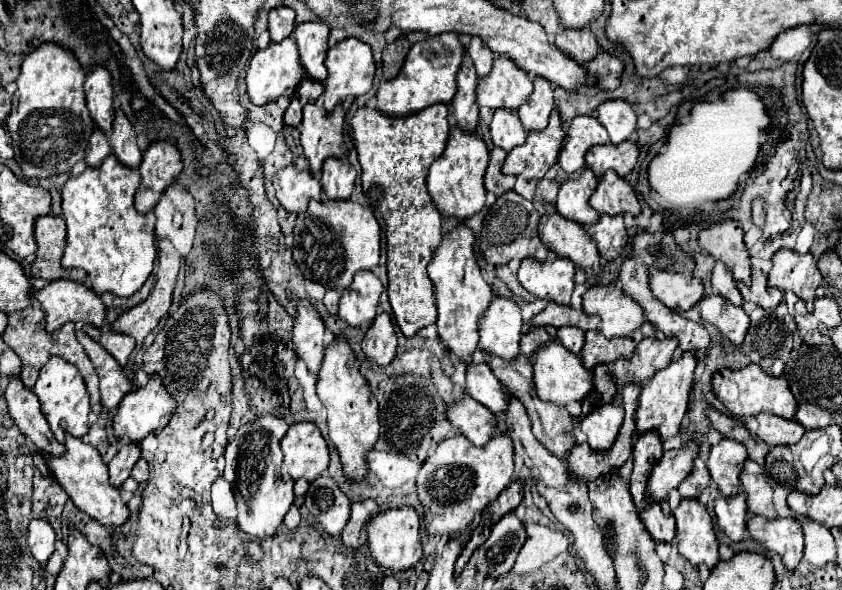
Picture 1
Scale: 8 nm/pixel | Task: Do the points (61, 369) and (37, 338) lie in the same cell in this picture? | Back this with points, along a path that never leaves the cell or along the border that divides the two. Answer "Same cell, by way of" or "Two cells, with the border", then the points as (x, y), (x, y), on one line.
Two cells, with the border (32, 389), (37, 383), (41, 368), (52, 357), (60, 356), (63, 360), (67, 360), (67, 362), (74, 364), (79, 369), (90, 394), (92, 410)

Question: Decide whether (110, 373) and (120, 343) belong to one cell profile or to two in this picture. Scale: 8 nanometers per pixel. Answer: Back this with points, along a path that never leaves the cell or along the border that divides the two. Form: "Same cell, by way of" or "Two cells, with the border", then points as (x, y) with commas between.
Two cells, with the border (81, 325), (87, 336), (99, 342), (126, 370)

